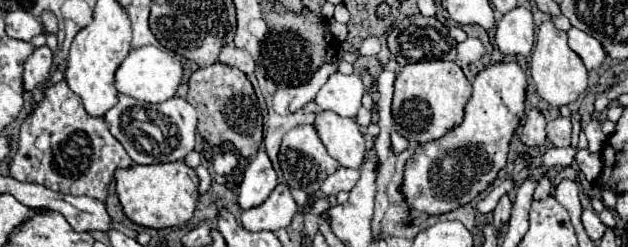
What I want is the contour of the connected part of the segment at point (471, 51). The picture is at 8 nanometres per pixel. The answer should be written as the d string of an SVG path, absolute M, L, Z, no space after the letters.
M468 38L466 42L458 44L458 64L466 66L474 60L478 60L484 54L484 46L478 38Z

